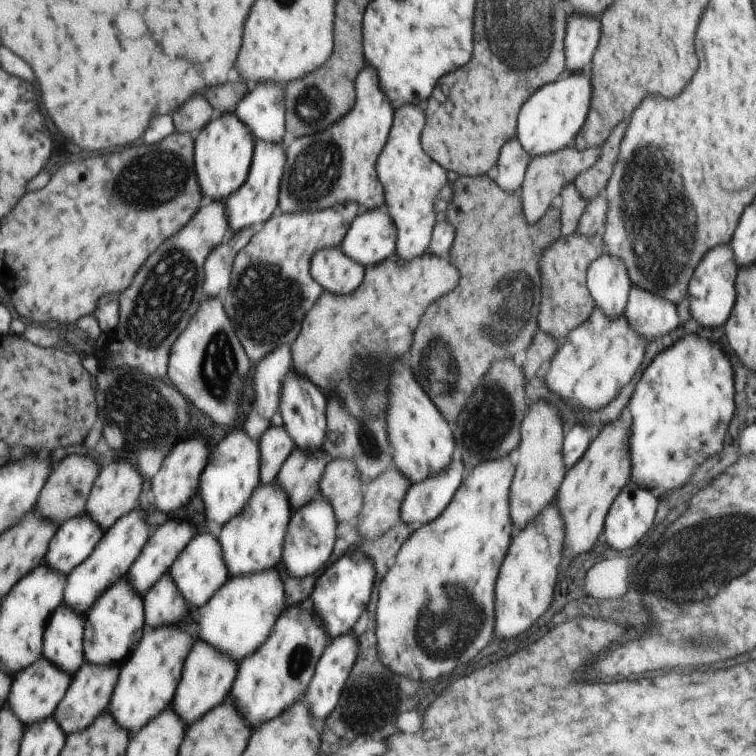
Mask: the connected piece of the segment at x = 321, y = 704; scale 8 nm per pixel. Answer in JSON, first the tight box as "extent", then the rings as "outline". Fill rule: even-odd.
{"extent":[302,630,357,722],"outline":[[[349,630],[343,636],[329,640],[314,668],[313,678],[310,679],[309,686],[302,696],[310,708],[311,716],[315,716],[317,722],[329,716],[329,712],[337,704],[349,668],[353,666],[357,642],[351,636],[351,632],[352,630]]]}

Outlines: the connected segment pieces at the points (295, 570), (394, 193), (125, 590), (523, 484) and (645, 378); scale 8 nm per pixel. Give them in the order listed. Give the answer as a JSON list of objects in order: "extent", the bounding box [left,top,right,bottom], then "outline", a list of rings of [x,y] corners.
[{"extent":[283,493,335,578],"outline":[[[319,493],[301,508],[295,508],[293,518],[290,520],[283,547],[283,566],[287,574],[293,578],[305,578],[310,574],[315,577],[317,570],[321,570],[327,562],[335,539],[334,510],[331,508],[330,501],[325,500]]]},{"extent":[376,104,447,260],"outline":[[[413,104],[397,106],[393,112],[393,124],[389,142],[378,156],[376,166],[379,181],[385,190],[387,214],[395,226],[395,250],[401,260],[411,260],[427,250],[429,234],[433,228],[433,200],[437,192],[445,186],[447,178],[441,166],[431,162],[419,146],[419,132],[423,128],[423,112]]]},{"extent":[84,576,146,664],"outline":[[[123,576],[117,584],[99,596],[94,607],[86,615],[86,638],[84,648],[87,661],[91,664],[121,664],[138,648],[139,642],[146,632],[146,602],[137,594],[135,584],[131,584],[129,576]]]},{"extent":[510,399,565,530],"outline":[[[539,399],[529,403],[527,414],[523,416],[522,442],[519,443],[519,448],[516,448],[513,456],[515,472],[510,486],[510,516],[511,521],[515,522],[517,530],[537,518],[543,508],[550,505],[562,484],[563,474],[565,474],[565,468],[561,464],[561,422],[559,422],[559,416],[553,408],[556,407],[550,405],[548,401]]]},{"extent":[626,336,734,492],"outline":[[[699,336],[679,338],[669,348],[656,354],[641,373],[634,390],[626,395],[626,404],[631,420],[630,460],[632,475],[629,482],[651,488],[651,492],[669,492],[681,488],[691,472],[709,456],[719,454],[723,434],[733,418],[734,388],[731,362],[728,353],[721,352],[715,344]]]}]

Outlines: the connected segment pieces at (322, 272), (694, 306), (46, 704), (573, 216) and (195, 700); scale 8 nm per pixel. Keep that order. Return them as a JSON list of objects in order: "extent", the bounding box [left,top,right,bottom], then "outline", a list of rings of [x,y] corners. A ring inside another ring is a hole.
[{"extent":[310,246,365,294],"outline":[[[340,246],[323,248],[310,259],[310,275],[319,286],[334,294],[351,294],[365,276],[365,268],[351,260]]]},{"extent":[687,244,738,328],"outline":[[[729,244],[713,247],[698,263],[687,287],[689,314],[699,326],[717,328],[729,318],[735,304],[738,265],[735,264],[734,249]]]},{"extent":[7,656,74,727],"outline":[[[41,656],[33,666],[14,675],[7,705],[17,714],[17,718],[25,724],[25,727],[33,726],[49,716],[54,716],[57,707],[63,702],[63,698],[73,683],[74,675],[71,672],[65,672],[47,656]]]},{"extent":[557,181,588,236],"outline":[[[576,181],[565,184],[559,194],[557,207],[561,213],[561,235],[567,236],[572,234],[577,226],[577,221],[583,209],[587,206],[588,199],[579,194],[576,188]]]},{"extent":[175,640,238,724],"outline":[[[198,640],[194,650],[191,651],[186,662],[186,670],[183,671],[183,680],[179,683],[177,694],[175,695],[175,712],[179,712],[179,716],[183,716],[183,720],[187,720],[189,724],[195,724],[197,720],[201,720],[207,712],[211,712],[211,708],[215,704],[219,704],[221,700],[225,700],[229,686],[234,684],[234,680],[238,676],[238,660],[230,656],[221,656],[219,652],[215,652],[205,640]]]}]

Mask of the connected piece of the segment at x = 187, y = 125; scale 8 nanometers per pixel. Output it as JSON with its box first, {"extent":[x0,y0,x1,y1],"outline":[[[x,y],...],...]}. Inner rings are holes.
{"extent":[175,96,215,134],"outline":[[[205,96],[191,98],[179,112],[175,112],[175,126],[177,132],[196,134],[202,131],[215,115],[211,102]]]}

